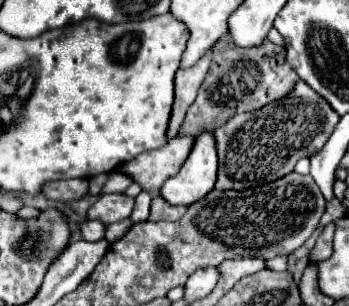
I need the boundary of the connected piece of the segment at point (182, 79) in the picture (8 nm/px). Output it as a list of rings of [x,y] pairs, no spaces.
[[[212,50],[202,56],[202,60],[198,64],[194,64],[192,68],[184,70],[184,72],[176,72],[176,80],[174,80],[174,106],[172,106],[172,114],[168,120],[168,128],[166,128],[166,136],[174,138],[178,134],[178,128],[184,120],[184,114],[190,106],[190,102],[194,102],[196,92],[210,68],[210,58],[212,58]]]

